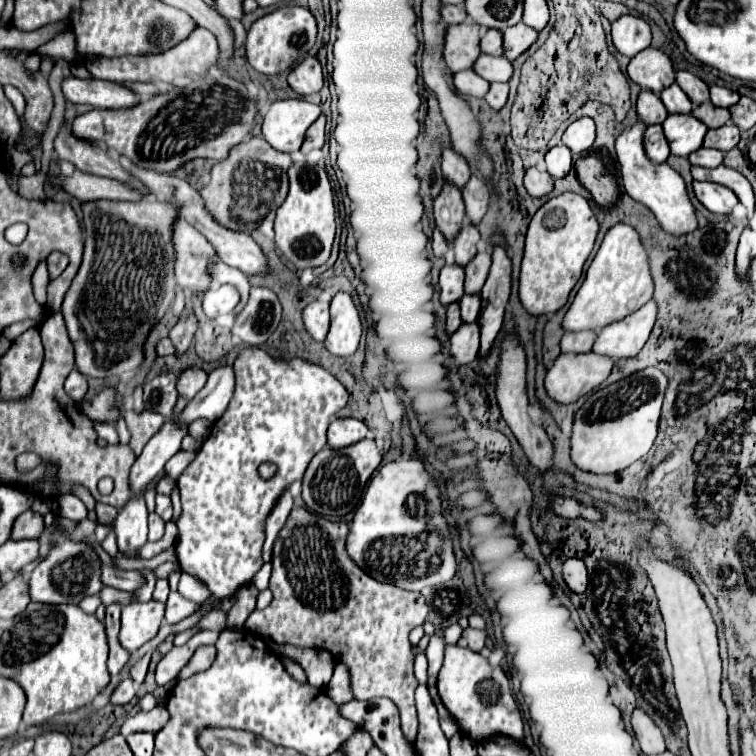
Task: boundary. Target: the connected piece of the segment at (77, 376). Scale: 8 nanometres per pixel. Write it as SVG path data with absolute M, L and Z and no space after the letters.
M73 369L73 371L69 373L67 381L65 381L65 393L67 393L71 399L81 401L83 395L85 395L85 391L87 391L87 379L85 379L77 369Z

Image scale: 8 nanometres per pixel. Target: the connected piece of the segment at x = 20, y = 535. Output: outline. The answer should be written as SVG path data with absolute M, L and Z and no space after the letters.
M29 509L17 517L11 539L39 539L43 531L45 531L43 515Z

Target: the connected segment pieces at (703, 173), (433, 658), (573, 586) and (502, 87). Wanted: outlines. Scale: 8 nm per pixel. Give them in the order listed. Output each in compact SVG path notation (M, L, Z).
M719 165L715 169L703 169L703 167L693 167L691 169L693 179L695 181L713 181L713 183L721 183L725 187L731 187L733 193L737 195L737 199L747 207L749 215L755 213L755 197L753 197L753 189L751 183L747 181L747 177L743 173L739 173L733 167L727 165Z
M433 635L431 641L429 641L429 645L427 645L427 651L425 651L427 661L429 661L427 687L429 687L431 693L437 693L437 691L435 691L435 681L437 681L437 671L439 671L441 661L443 661L443 647L445 647L445 641L443 641L439 635Z
M571 557L563 563L563 579L573 593L583 593L587 589L587 567L581 559Z
M491 83L487 95L483 97L493 109L501 109L507 101L507 93L509 93L509 85L507 83Z

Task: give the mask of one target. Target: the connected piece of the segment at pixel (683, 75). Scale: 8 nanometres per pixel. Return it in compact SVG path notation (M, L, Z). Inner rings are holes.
M677 71L675 73L675 83L687 93L693 107L697 107L697 105L701 105L703 101L709 99L709 87L689 71Z

